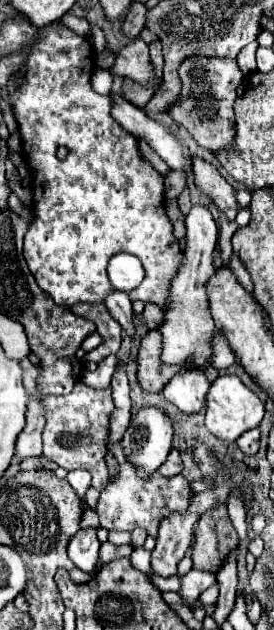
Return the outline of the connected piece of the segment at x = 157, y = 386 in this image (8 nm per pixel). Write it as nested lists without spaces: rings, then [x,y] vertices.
[[[147,331],[147,335],[141,339],[139,355],[137,355],[137,379],[143,391],[147,393],[159,393],[167,381],[179,371],[175,367],[163,367],[159,361],[159,349],[161,349],[161,337],[157,331]]]

